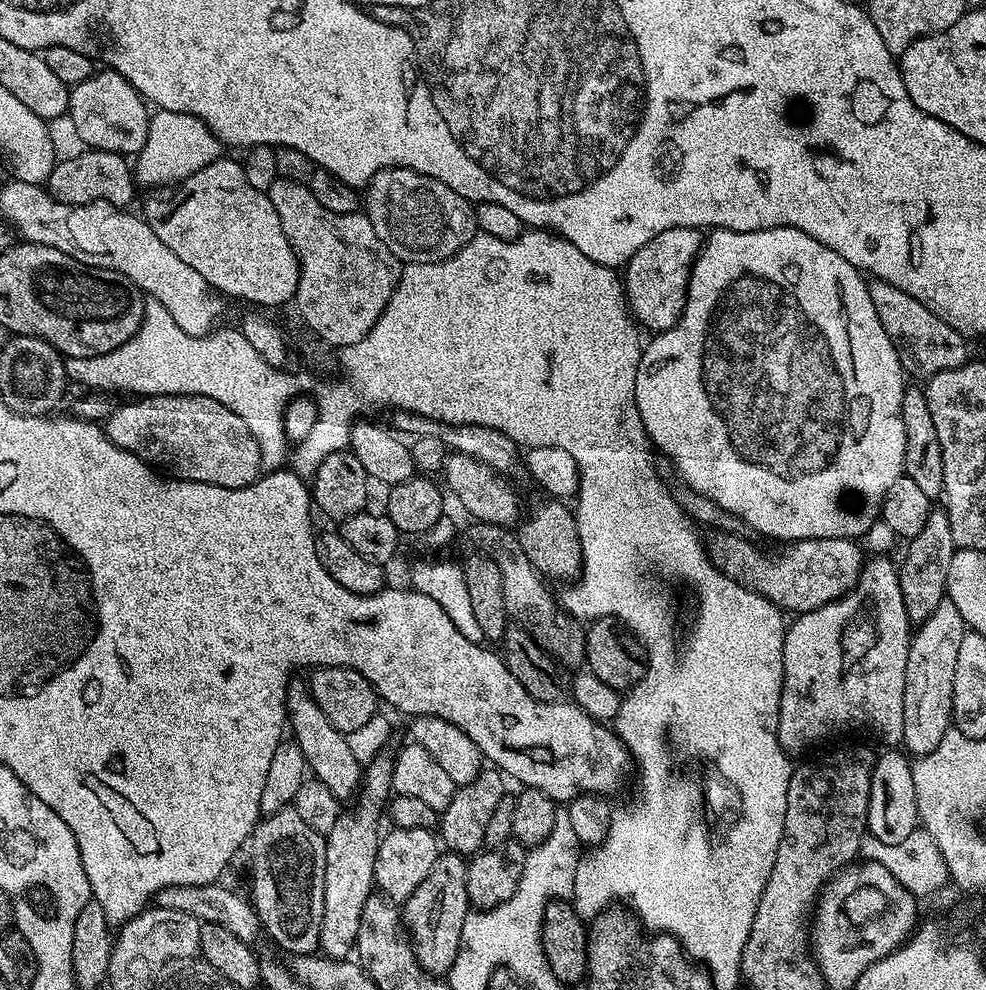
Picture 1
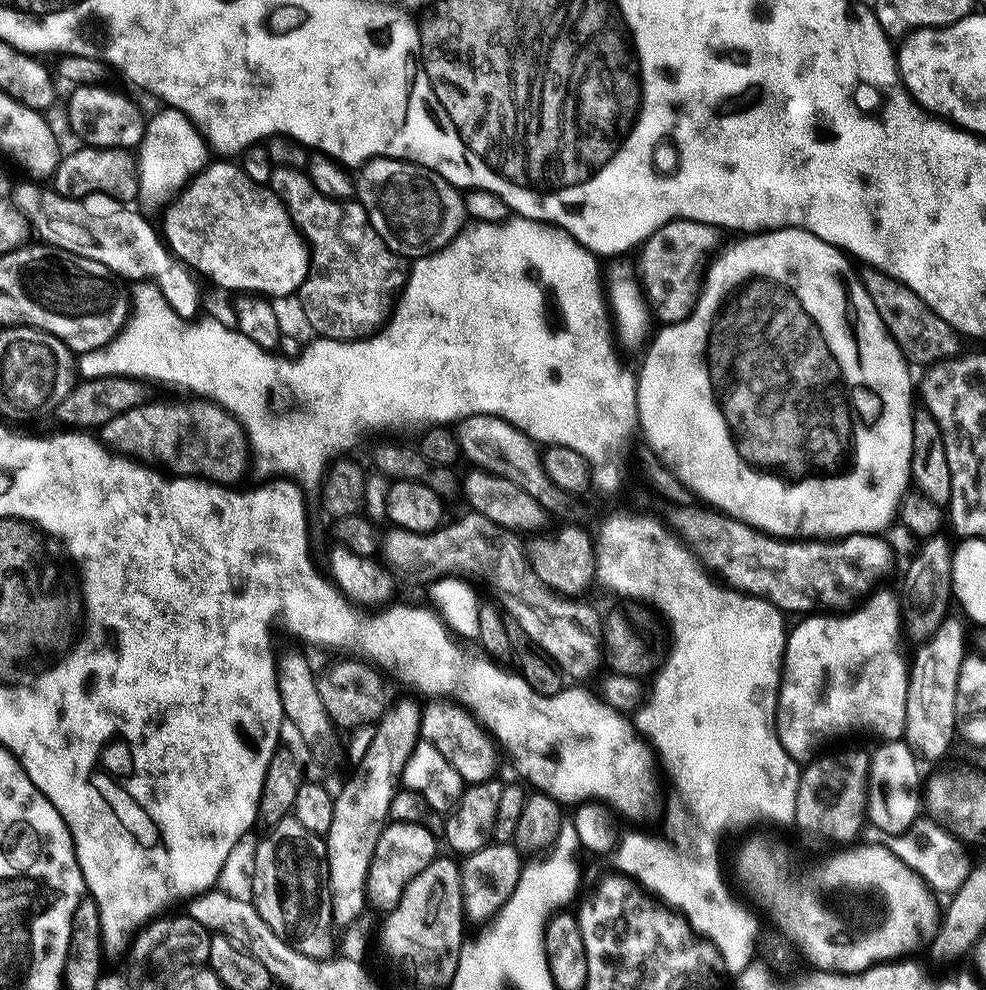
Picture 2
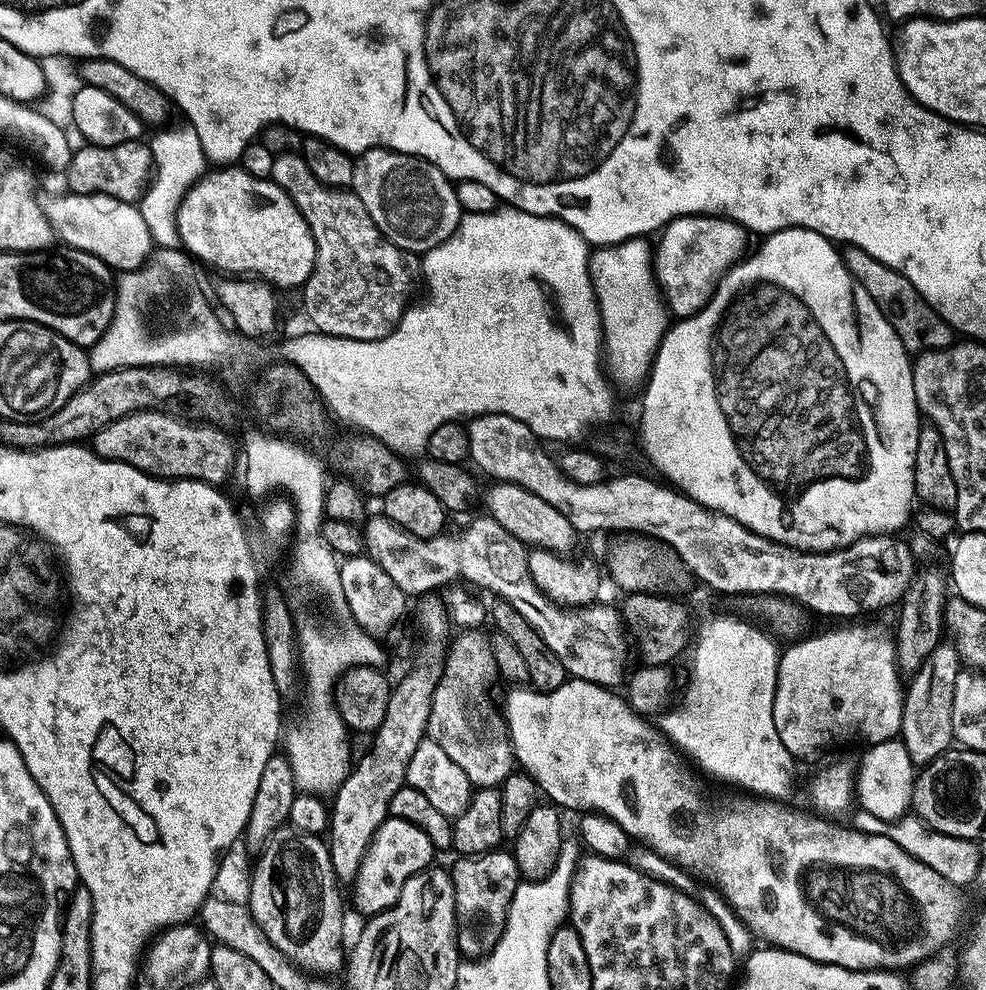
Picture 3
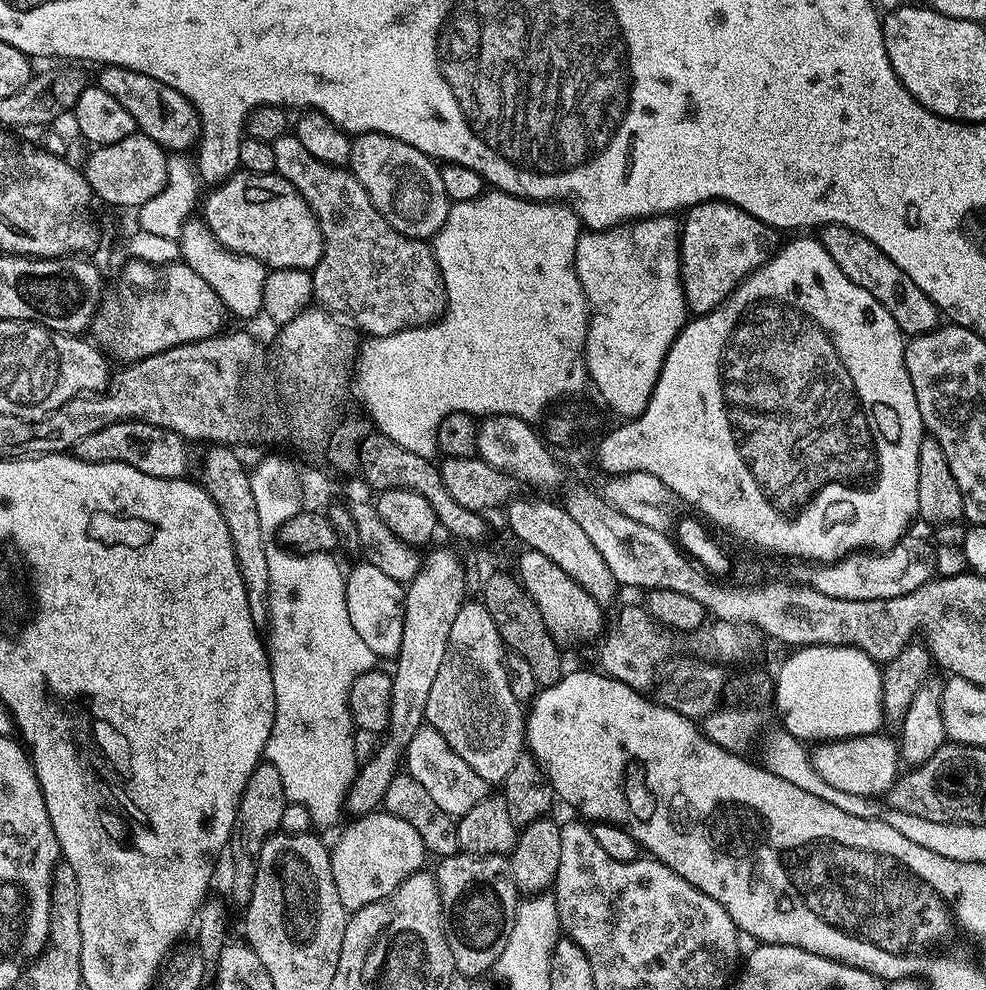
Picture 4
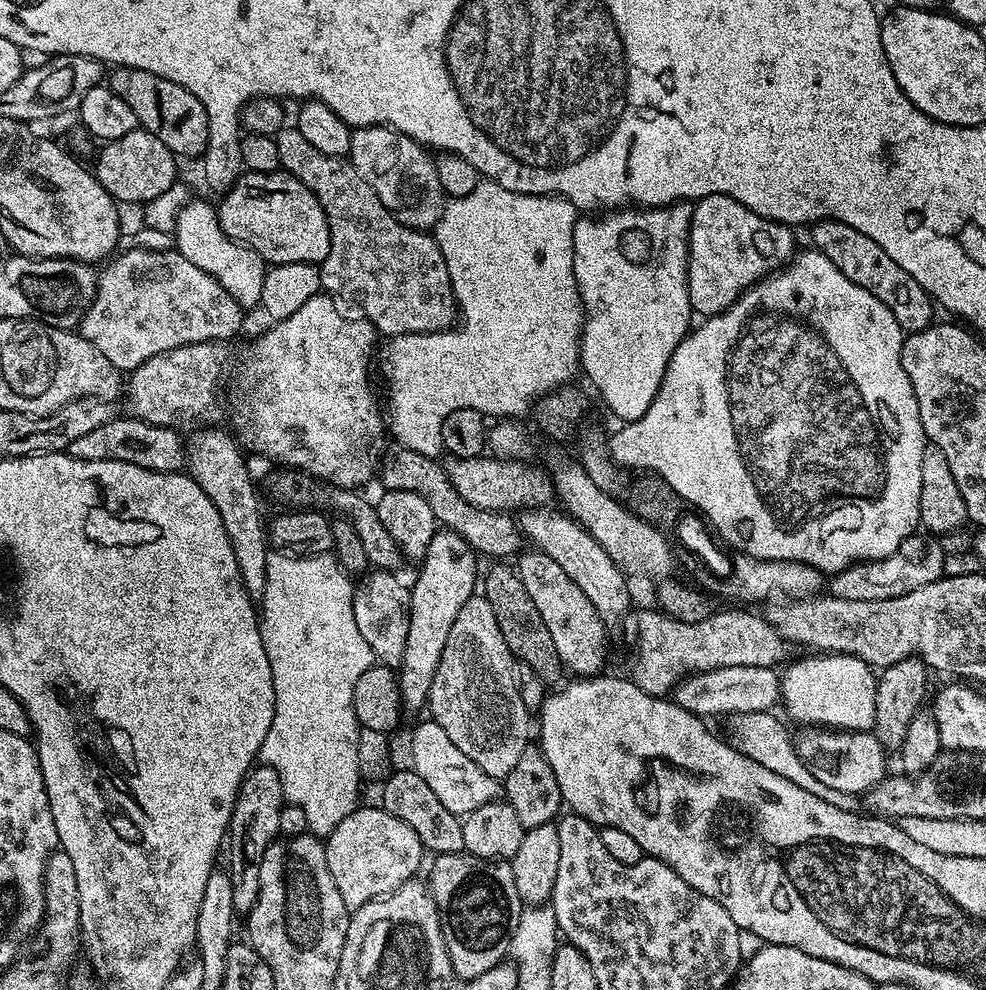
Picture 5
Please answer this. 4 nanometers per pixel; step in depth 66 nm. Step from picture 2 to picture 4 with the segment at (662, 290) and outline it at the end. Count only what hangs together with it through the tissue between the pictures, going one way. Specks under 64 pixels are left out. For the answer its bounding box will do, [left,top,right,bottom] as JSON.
[679,200,778,316]

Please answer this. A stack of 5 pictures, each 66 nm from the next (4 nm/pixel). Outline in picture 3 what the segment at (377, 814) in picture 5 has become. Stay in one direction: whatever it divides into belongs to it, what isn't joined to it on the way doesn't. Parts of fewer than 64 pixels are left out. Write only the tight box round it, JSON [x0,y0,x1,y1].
[352,819,434,917]

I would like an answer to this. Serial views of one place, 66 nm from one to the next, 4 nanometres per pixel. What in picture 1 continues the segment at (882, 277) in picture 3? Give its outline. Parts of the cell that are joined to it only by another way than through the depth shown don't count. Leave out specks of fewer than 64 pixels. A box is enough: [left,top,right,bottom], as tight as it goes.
[867,278,969,378]

